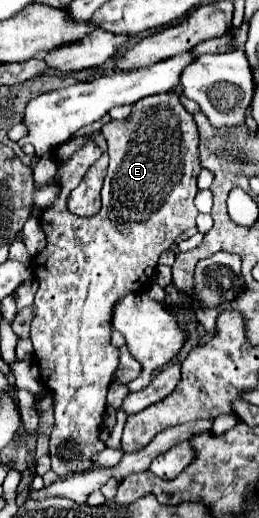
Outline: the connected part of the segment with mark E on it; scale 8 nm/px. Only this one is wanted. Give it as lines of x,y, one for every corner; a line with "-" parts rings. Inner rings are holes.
182,90
176,92
166,92
162,96
148,96
146,100
138,100
138,104
132,104
132,114
126,120
114,120
106,124
106,142
108,142
108,154
110,154
110,166
108,166
108,174
106,174
106,184
102,188
102,210
94,216
82,218
82,216
74,216
68,208
66,208
66,200
68,194
60,194
56,198
56,202
52,204
52,208
44,210
42,214
42,230
46,232
48,238
48,246
34,258
36,264
32,264
34,276
40,282
40,288
36,292
36,300
34,300
34,318
32,318
32,332
30,332
30,340
34,344
34,354
36,354
36,362
40,366
40,374
44,384
52,390
54,394
54,416
56,416
56,424
52,428
50,434
50,458
52,458
52,470
56,474
82,474
92,470
92,458
104,450
104,442
100,440
100,424
102,424
102,416
106,410
106,390
114,378
114,372
118,368
118,348
114,348
110,344
110,312
114,308
114,304
128,292
140,292
146,288
146,284
152,280
154,276
154,268
158,264
158,258
164,250
168,250
172,246
172,242
188,228
196,226
196,216
198,210
194,206
194,196
198,192
198,174
202,170
200,166
200,156
198,156
198,128
194,118
186,112
186,108
182,106

